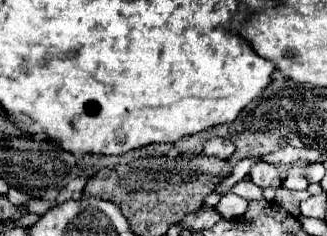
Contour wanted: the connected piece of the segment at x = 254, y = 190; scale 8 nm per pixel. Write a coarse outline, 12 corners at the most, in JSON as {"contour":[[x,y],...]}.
{"contour":[[239,181],[231,191],[245,199],[261,199],[251,181]]}

